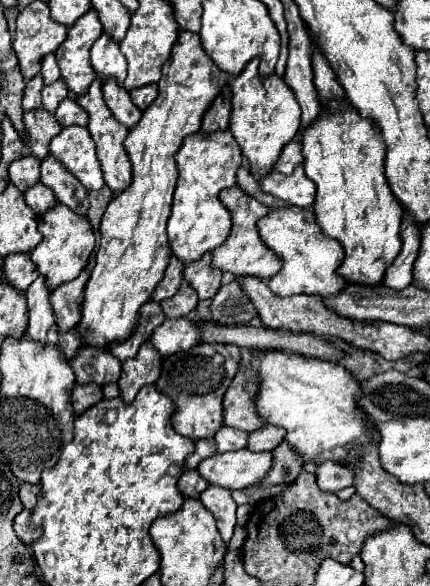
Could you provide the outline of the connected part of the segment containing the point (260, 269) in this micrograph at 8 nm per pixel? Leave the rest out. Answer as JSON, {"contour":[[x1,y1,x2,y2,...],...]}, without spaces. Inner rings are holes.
{"contour":[[238,186,222,190,218,198,232,214,232,230,230,230,228,238,224,240,224,244,220,244,212,252,212,256,214,256,212,266,220,268,222,272,232,272,234,276,248,276,250,274,250,276,268,280,272,274,276,274,282,268,280,258,260,240,258,228,256,228,256,220,262,218,268,212,268,208,264,204,260,204,258,200,254,200,252,196,248,196,246,192,242,192]]}

